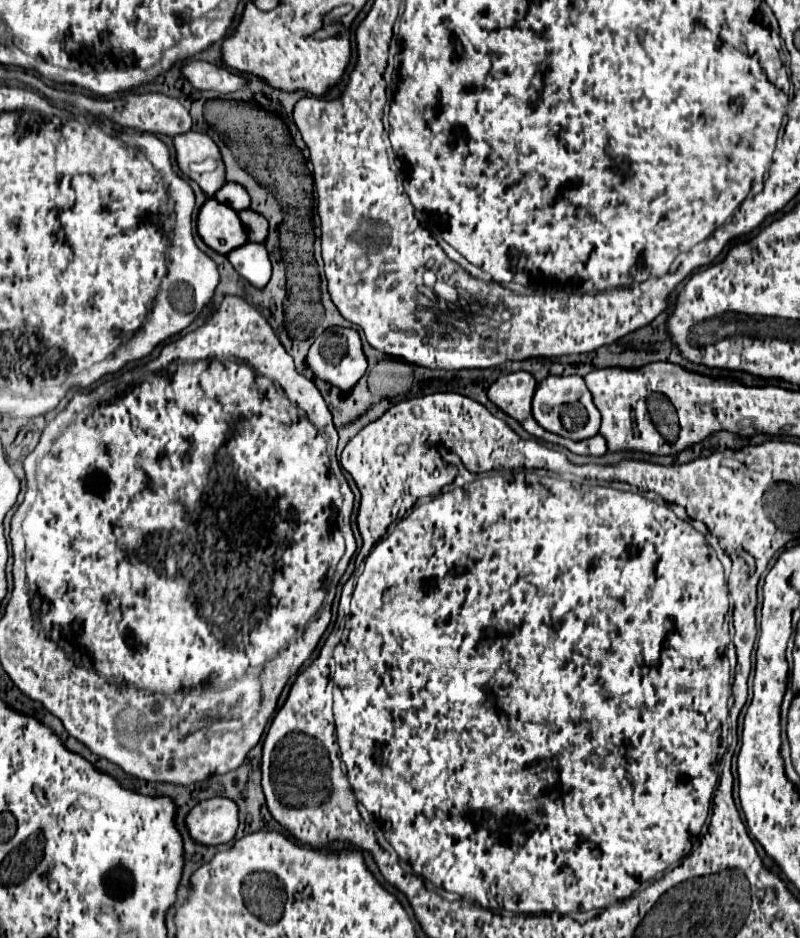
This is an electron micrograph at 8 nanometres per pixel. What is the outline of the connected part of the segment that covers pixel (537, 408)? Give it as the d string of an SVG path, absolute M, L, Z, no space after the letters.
M579 375L547 377L541 383L541 387L535 391L533 413L535 413L535 421L539 421L539 425L543 425L543 429L547 429L551 433L559 433L561 437L567 437L573 441L583 441L583 439L595 437L595 433L599 433L601 415L591 401L591 393L585 387L585 381Z

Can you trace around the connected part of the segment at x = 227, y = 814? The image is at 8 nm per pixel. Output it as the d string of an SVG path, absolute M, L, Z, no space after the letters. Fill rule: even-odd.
M211 797L197 803L185 817L185 825L195 843L223 845L229 843L239 827L237 805L227 797Z

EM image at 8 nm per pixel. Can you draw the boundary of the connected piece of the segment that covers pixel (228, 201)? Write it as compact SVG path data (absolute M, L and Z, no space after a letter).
M225 183L225 185L217 191L215 199L217 199L219 203L223 203L223 205L229 205L229 207L235 209L235 211L249 209L249 205L251 205L249 193L247 193L241 185L237 185L237 183Z

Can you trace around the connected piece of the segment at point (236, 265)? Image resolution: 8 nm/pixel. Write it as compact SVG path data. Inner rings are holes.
M245 243L241 249L229 253L233 269L257 289L263 289L271 277L271 261L265 245Z

